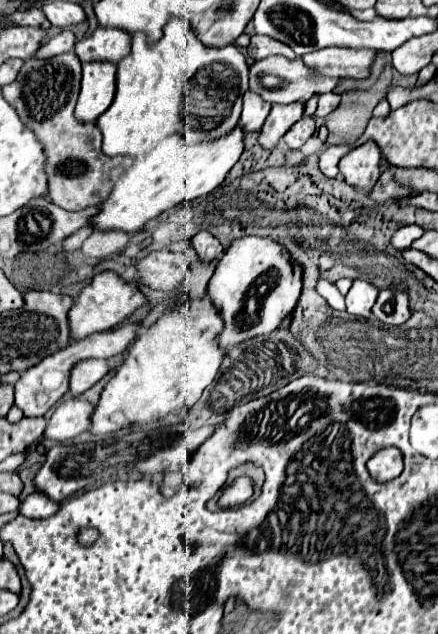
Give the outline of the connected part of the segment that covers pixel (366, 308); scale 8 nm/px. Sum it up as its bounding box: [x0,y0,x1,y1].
[346,279,378,319]

